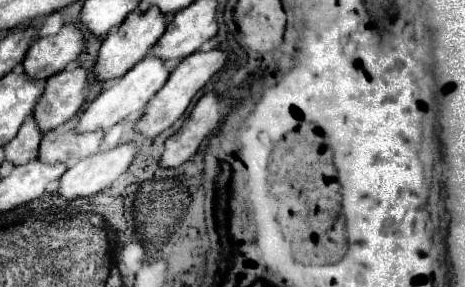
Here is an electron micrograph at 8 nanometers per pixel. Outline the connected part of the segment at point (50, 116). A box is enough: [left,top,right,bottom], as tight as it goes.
[35,66,87,132]

